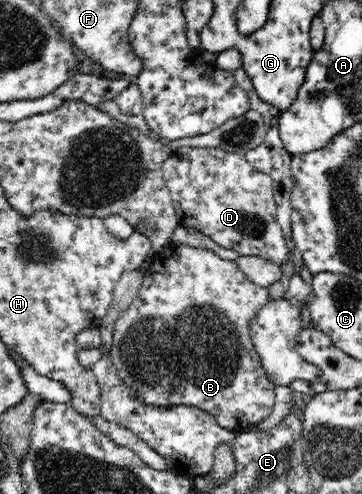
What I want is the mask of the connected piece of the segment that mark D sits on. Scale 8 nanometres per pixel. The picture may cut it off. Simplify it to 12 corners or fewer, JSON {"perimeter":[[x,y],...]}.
{"perimeter":[[185,146],[161,172],[179,225],[277,266],[273,179]]}

